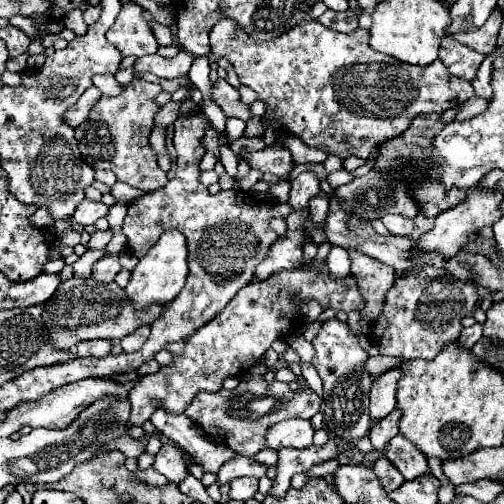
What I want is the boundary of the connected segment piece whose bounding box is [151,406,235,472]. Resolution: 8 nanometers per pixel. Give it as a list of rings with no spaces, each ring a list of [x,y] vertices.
[[[159,406],[155,408],[151,422],[169,440],[177,442],[191,456],[195,456],[195,462],[201,464],[205,472],[217,472],[223,462],[235,458],[229,446],[207,438],[207,434],[203,434],[203,430],[199,430],[199,426],[195,426],[195,422],[191,422],[191,418],[185,414],[171,414],[167,408]]]

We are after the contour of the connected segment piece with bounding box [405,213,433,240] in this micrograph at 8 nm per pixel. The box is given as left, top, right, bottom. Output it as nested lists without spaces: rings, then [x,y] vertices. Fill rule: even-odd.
[[[419,213],[414,220],[415,228],[409,236],[405,236],[405,238],[411,238],[411,240],[417,240],[421,234],[425,234],[425,232],[433,226],[433,220],[431,220],[431,218],[425,218],[421,213]]]

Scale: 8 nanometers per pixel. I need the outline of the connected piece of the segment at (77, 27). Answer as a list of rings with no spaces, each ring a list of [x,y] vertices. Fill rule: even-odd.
[[[79,9],[69,13],[68,18],[64,19],[65,27],[72,30],[76,35],[83,36],[88,30],[88,26],[83,20],[83,12]]]

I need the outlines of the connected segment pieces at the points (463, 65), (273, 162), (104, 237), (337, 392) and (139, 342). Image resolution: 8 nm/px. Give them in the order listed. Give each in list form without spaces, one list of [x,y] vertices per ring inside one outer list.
[[[445,36],[439,46],[439,60],[447,66],[451,74],[465,80],[473,80],[477,74],[477,68],[483,62],[483,54],[459,44],[451,36]]]
[[[243,148],[241,158],[247,160],[247,164],[259,172],[271,172],[281,178],[289,178],[289,172],[293,168],[293,158],[287,148],[263,148],[263,150],[253,150],[253,148]]]
[[[96,230],[90,237],[87,243],[88,249],[91,250],[103,250],[106,248],[107,244],[113,236],[112,230],[100,231]]]
[[[337,318],[323,322],[317,338],[313,340],[313,346],[317,350],[315,360],[311,362],[323,380],[323,428],[333,436],[339,438],[339,444],[343,446],[343,454],[351,452],[351,440],[359,440],[367,434],[371,426],[369,418],[369,388],[371,388],[371,376],[363,374],[359,366],[369,358],[367,352],[359,346],[359,340],[355,334],[349,332],[347,322],[339,322]]]
[[[141,326],[141,328],[135,330],[133,334],[125,336],[125,338],[121,340],[123,352],[135,352],[135,350],[139,350],[139,348],[143,346],[143,342],[147,340],[147,336],[149,336],[149,326]]]

